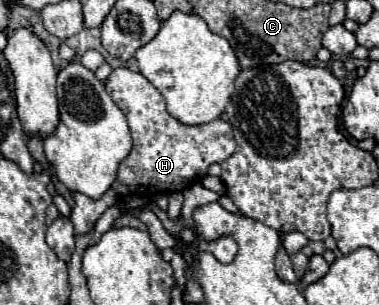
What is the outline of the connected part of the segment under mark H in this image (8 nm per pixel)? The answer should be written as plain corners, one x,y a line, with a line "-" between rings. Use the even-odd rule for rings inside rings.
127,66
115,68
111,72
105,82
105,90
127,116
133,136
133,148
129,156
121,162
115,184
99,200
91,200
85,194
73,194
75,208
71,210
71,220
75,224
75,234
89,234
99,216
109,206
113,206
117,198
129,196
133,192
149,198
149,184
151,196
181,192
191,184
203,180
207,176
207,168
213,162
223,162
235,152
233,130
227,120
217,118
199,126
181,124
167,112
165,98
159,94
159,90
145,76
141,76
139,72
131,72

